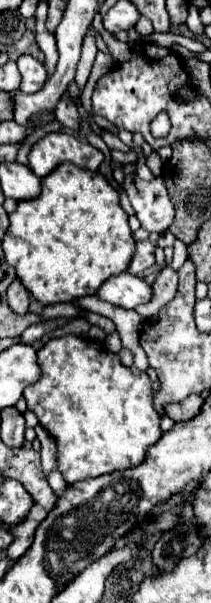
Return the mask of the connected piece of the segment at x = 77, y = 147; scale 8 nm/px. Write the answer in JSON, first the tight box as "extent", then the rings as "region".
{"extent":[30,132,104,178],"region":[[[64,132],[46,134],[30,150],[30,168],[38,178],[48,176],[62,162],[72,162],[84,170],[98,170],[102,160],[104,154],[100,150]]]}

